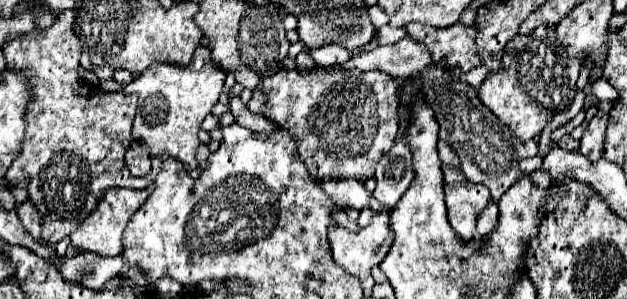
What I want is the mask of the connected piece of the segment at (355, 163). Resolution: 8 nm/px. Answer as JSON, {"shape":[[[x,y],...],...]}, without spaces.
{"shape":[[[314,67],[312,71],[298,73],[298,69],[282,69],[272,79],[264,79],[246,103],[252,113],[264,113],[272,121],[270,109],[276,107],[276,123],[286,129],[298,143],[298,153],[304,159],[306,169],[312,179],[370,179],[374,175],[378,159],[392,147],[398,133],[398,81],[386,73],[378,71],[358,71],[358,69],[332,69]]]}

